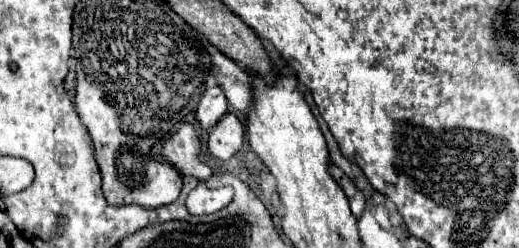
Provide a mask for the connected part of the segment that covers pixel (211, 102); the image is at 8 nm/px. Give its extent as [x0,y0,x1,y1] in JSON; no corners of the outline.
[195,85,227,129]

